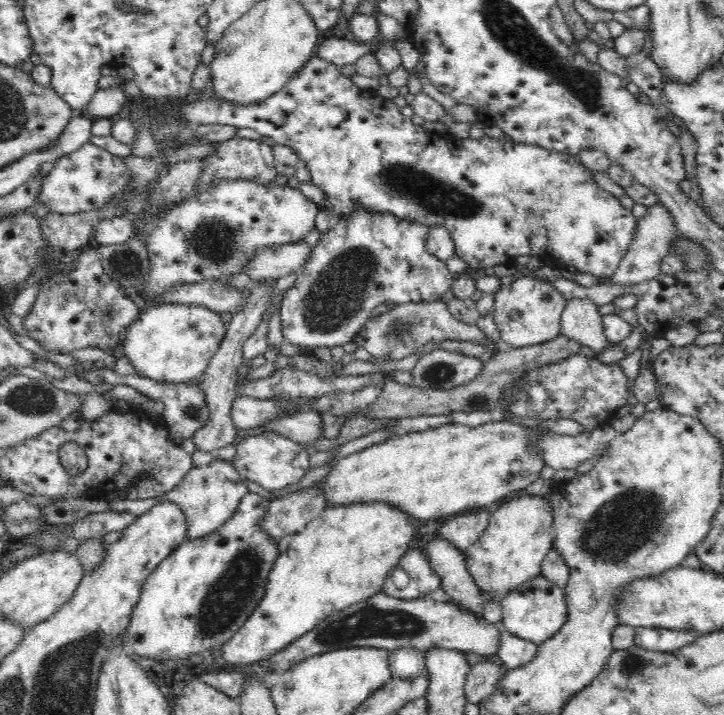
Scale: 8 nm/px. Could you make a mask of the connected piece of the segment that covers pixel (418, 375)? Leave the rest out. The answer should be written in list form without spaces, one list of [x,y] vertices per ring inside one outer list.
[[[434,349],[421,356],[410,371],[412,385],[442,391],[452,389],[474,380],[483,364],[482,358]]]

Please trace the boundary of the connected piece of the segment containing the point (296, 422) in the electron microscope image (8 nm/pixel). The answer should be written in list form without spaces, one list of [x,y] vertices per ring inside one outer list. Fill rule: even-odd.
[[[298,411],[295,415],[284,417],[278,421],[272,420],[272,422],[264,424],[264,427],[266,432],[276,432],[297,442],[310,456],[317,453],[314,442],[323,438],[322,418],[320,414],[313,411]]]

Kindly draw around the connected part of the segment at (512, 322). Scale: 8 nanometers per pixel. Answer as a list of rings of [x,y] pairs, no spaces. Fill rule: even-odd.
[[[522,276],[496,293],[493,317],[499,338],[514,348],[537,345],[561,335],[561,316],[567,300],[546,278]]]

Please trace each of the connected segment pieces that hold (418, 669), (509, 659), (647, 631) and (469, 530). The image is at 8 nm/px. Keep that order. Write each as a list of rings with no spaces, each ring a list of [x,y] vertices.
[[[404,647],[389,651],[391,678],[411,679],[426,673],[425,651]]]
[[[502,627],[501,643],[497,655],[508,671],[530,664],[533,656],[536,656],[537,650],[537,644],[514,636]]]
[[[635,627],[635,645],[650,651],[674,651],[694,642],[697,636],[695,630]]]
[[[485,509],[485,512],[478,512],[478,514],[470,514],[470,516],[458,516],[458,518],[450,520],[448,524],[444,524],[438,534],[464,552],[484,534],[489,519],[490,509]]]

